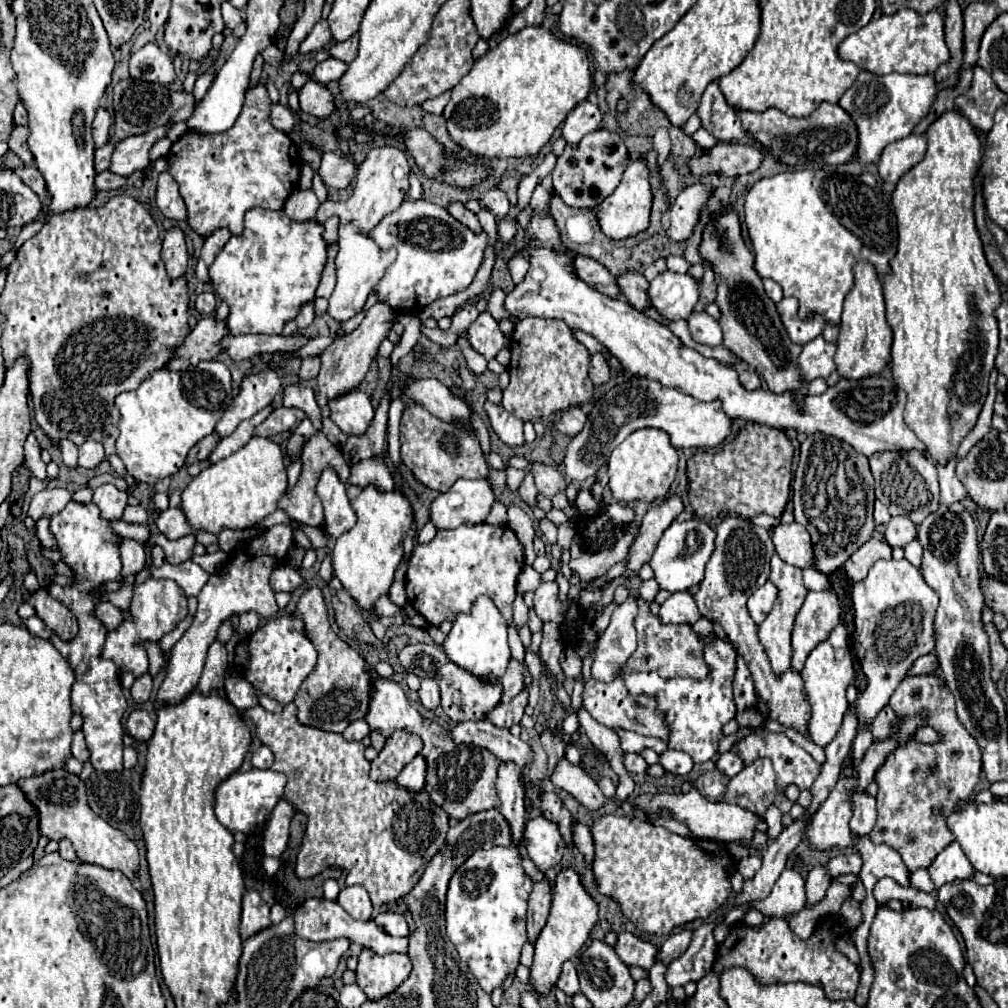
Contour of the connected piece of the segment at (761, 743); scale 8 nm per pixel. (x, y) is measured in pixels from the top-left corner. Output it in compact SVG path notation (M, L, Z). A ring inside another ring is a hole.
M751 707L751 709L743 711L743 713L737 713L735 719L737 719L737 723L739 723L739 729L751 729L749 735L741 737L741 739L731 747L731 751L733 751L737 757L741 757L741 761L743 761L745 767L751 765L751 763L757 761L757 759L771 759L773 769L775 769L775 775L777 775L777 779L775 779L777 793L783 795L789 785L797 785L801 791L803 791L803 789L811 789L813 781L819 777L821 765L815 763L815 759L813 759L805 749L801 749L799 745L795 745L785 733L769 733L769 731L763 731L765 717L763 717L763 715L759 713L759 709L755 709L755 707Z

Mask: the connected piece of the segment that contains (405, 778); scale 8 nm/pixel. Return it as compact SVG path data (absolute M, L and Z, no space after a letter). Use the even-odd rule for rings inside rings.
M417 755L397 777L399 785L403 785L409 791L421 791L425 785L425 773L427 773L427 761L423 755Z

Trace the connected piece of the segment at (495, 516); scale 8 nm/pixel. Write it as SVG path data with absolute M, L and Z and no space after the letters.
M497 501L485 521L487 521L489 525L497 525L497 527L499 527L499 525L507 525L507 507L505 507L501 501Z

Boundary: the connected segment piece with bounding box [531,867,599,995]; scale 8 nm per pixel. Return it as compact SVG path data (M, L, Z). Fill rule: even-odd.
M569 867L561 869L555 879L551 915L535 943L535 959L533 959L533 967L531 967L531 983L535 987L535 993L547 995L549 989L553 989L553 983L559 979L563 961L577 955L577 951L589 939L589 933L595 927L597 919L599 919L599 907L597 907L595 899L585 891L581 875Z

